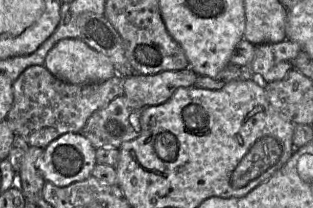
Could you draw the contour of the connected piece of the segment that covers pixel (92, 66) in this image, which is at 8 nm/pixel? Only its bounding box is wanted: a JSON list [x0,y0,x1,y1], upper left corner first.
[44,39,117,84]

